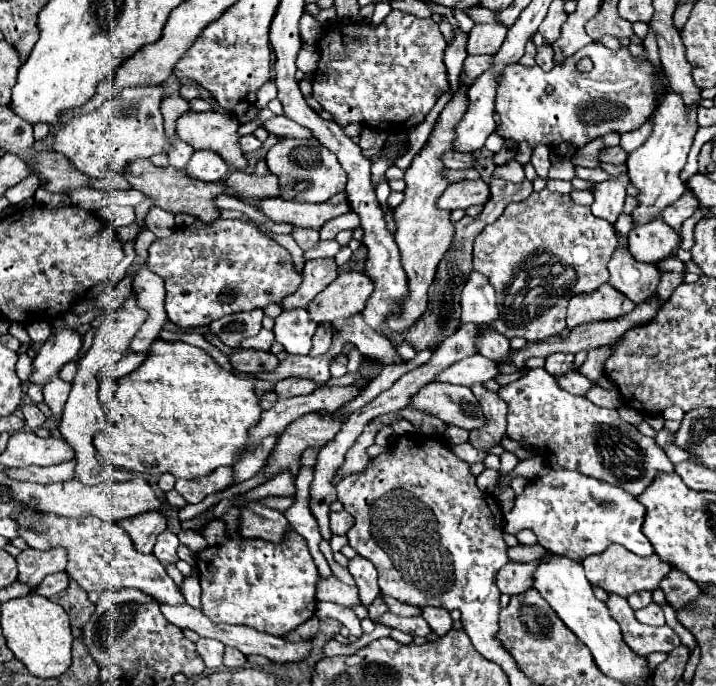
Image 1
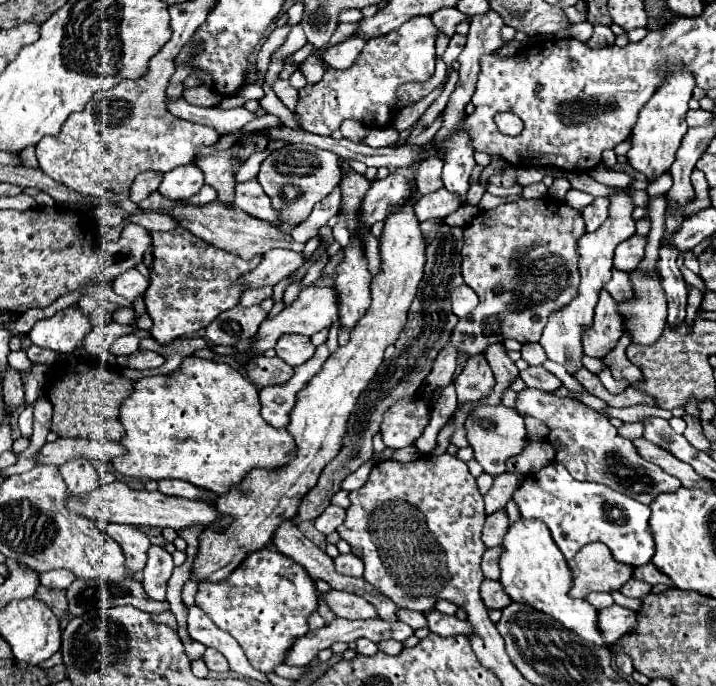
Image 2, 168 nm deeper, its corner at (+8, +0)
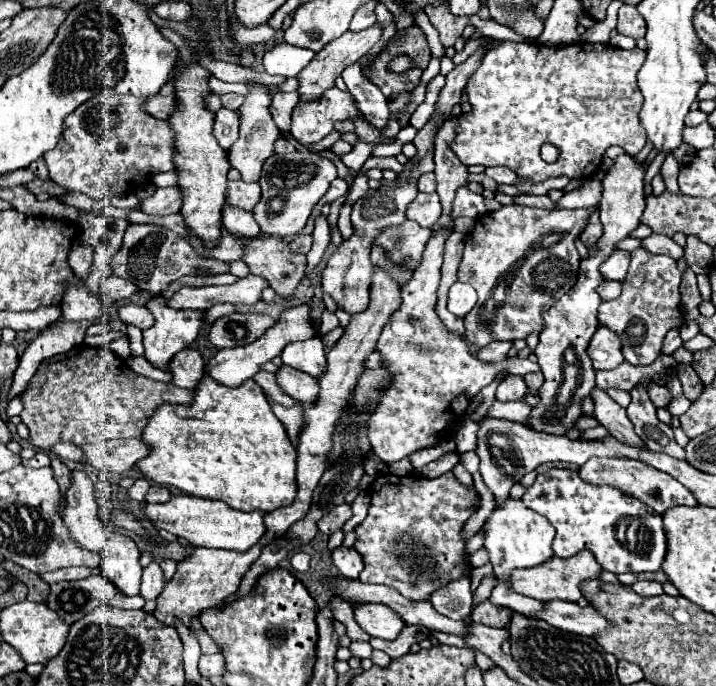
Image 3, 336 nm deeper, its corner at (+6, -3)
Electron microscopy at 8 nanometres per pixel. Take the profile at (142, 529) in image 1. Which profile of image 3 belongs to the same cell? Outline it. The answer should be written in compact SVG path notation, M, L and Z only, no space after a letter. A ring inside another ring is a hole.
M109 533L105 551L101 555L101 569L109 583L113 583L125 595L137 595L141 583L139 549L135 541L121 533Z

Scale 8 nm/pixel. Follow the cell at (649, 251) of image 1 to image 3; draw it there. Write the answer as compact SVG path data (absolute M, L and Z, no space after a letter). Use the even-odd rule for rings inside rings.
M613 251L599 267L599 273L609 281L625 279L625 271L629 269L629 253L627 251Z

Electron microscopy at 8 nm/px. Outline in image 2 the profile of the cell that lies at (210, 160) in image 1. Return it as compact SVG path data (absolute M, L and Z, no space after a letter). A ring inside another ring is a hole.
M195 164L179 166L171 172L165 172L159 192L171 200L187 200L205 186L205 176Z

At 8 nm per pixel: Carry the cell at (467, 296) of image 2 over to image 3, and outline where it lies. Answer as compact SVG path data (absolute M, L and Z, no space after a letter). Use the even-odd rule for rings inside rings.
M457 281L451 287L449 303L447 303L451 313L455 313L457 317L465 317L475 307L475 303L477 303L477 291L471 285Z

